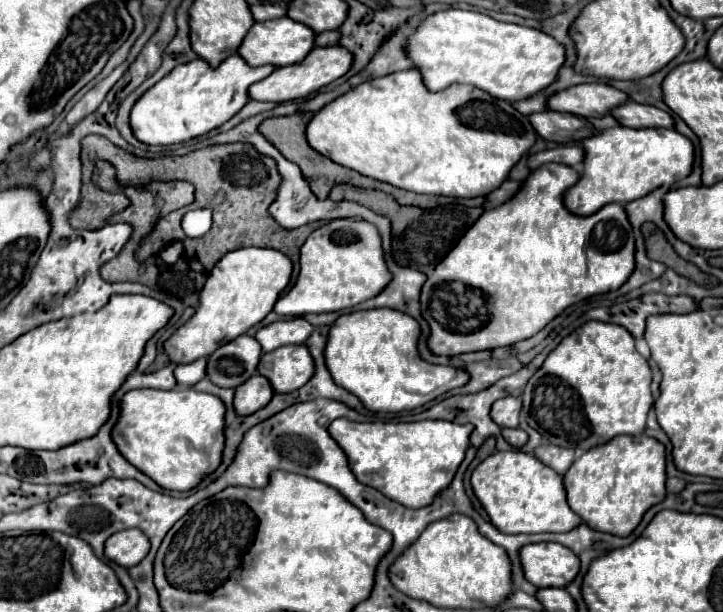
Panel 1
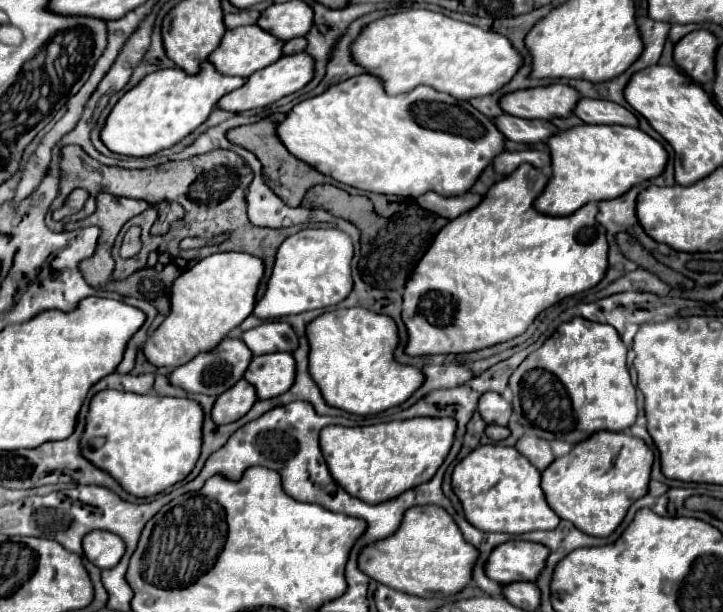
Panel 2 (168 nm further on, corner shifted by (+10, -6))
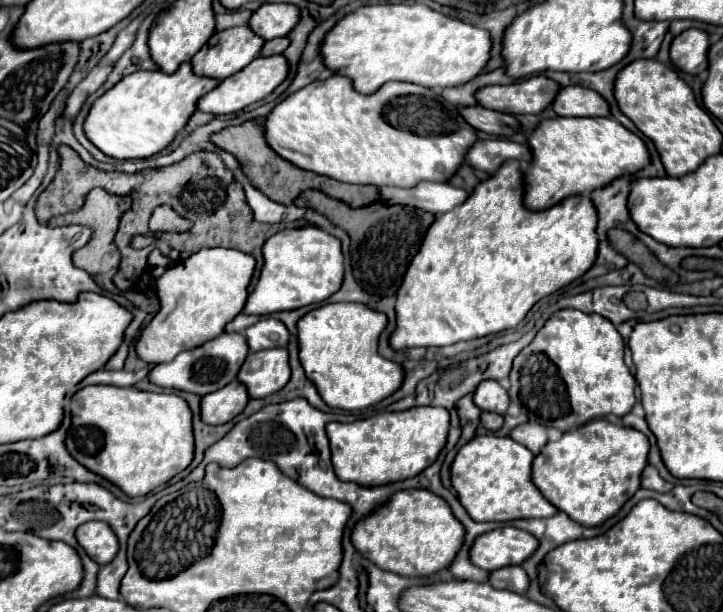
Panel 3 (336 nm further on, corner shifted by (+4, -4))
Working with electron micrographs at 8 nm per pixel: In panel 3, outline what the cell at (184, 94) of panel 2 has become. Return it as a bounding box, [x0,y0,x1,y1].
[87,63,219,159]

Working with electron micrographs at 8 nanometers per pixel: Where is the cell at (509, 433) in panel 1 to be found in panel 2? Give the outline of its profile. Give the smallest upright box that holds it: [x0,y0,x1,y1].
[485,425,509,441]

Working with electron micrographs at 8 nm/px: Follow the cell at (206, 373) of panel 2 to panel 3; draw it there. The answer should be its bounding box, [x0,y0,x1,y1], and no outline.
[149,333,249,395]

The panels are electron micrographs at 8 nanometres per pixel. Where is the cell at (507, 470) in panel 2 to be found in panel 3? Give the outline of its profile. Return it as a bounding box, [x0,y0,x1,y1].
[451,435,555,521]

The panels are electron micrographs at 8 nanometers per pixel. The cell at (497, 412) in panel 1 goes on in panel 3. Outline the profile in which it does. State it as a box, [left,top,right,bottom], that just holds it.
[473,379,509,415]

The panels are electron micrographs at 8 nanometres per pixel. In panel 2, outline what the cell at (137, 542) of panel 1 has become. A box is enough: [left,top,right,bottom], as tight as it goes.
[83,529,125,569]

